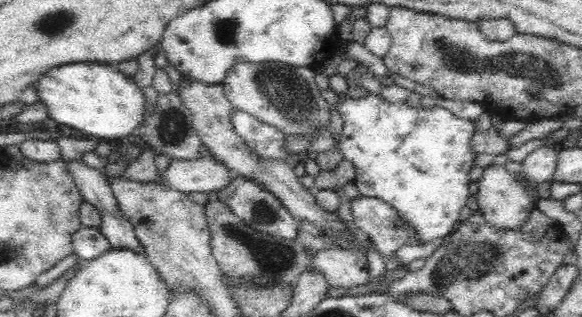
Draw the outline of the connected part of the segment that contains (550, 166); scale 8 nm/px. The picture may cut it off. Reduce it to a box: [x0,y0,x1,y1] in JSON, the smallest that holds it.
[521,143,558,185]

